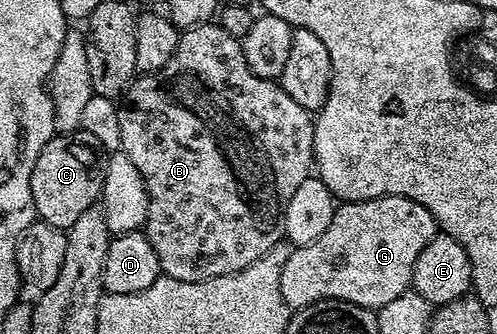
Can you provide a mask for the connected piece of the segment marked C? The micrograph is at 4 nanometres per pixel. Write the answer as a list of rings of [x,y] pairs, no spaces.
[[[81,128],[73,132],[58,132],[44,144],[40,156],[36,156],[36,164],[32,168],[30,188],[32,204],[37,221],[46,222],[52,228],[66,232],[80,216],[84,216],[91,209],[90,205],[97,203],[102,197],[102,176],[104,173],[104,151],[102,146],[86,130]]]

